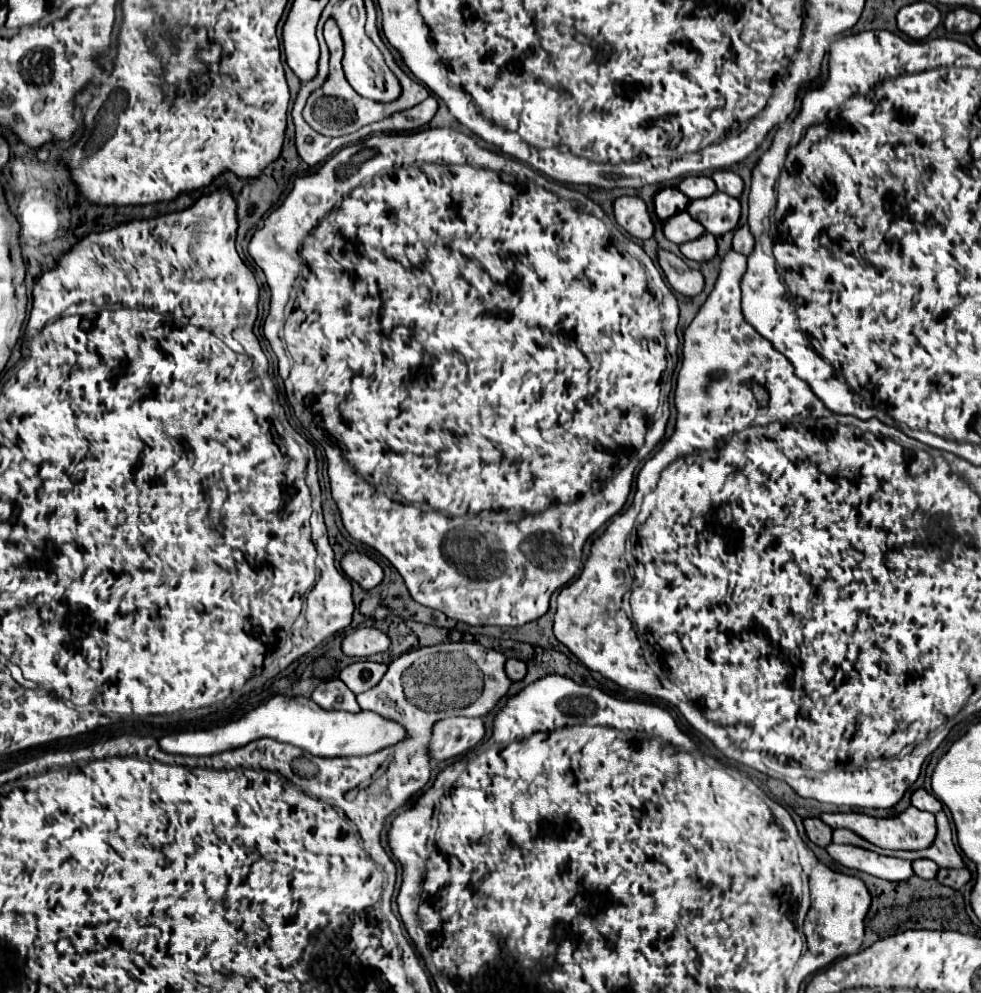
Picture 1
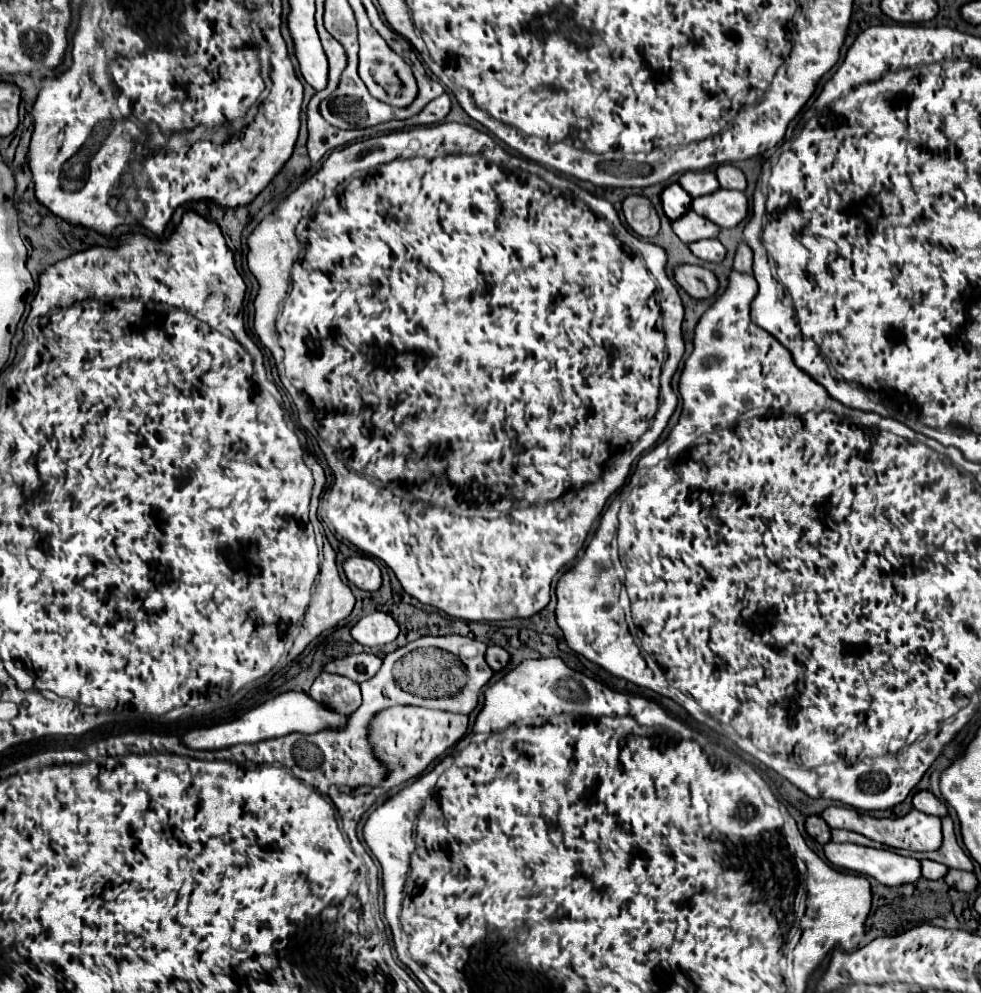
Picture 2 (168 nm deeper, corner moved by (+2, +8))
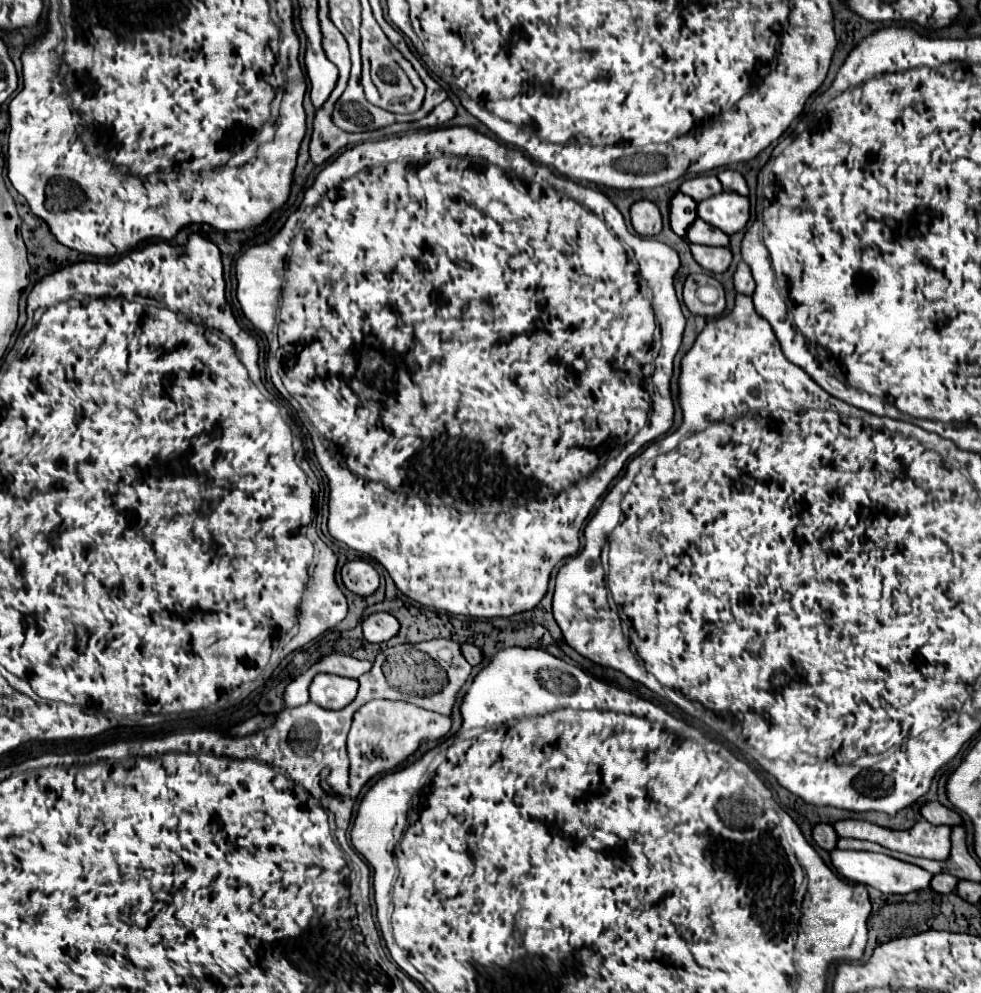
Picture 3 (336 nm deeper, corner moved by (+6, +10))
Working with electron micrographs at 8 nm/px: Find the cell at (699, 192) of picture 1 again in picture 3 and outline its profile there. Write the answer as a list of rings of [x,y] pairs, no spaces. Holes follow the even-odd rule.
[[[703,174],[703,176],[695,176],[695,178],[689,178],[689,180],[683,180],[683,184],[679,186],[679,192],[691,196],[695,202],[701,202],[709,196],[715,196],[719,194],[723,188],[717,180],[715,174]]]

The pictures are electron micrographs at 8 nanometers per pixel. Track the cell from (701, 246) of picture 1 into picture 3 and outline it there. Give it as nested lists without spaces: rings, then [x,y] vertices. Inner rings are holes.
[[[691,244],[691,252],[693,252],[693,258],[697,260],[697,264],[701,264],[707,272],[725,272],[731,264],[729,248]]]

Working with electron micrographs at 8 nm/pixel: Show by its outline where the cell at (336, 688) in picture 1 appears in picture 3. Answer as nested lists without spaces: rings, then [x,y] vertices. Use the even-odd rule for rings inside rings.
[[[317,674],[309,686],[311,702],[327,710],[341,710],[357,696],[357,680],[341,678],[335,674]]]

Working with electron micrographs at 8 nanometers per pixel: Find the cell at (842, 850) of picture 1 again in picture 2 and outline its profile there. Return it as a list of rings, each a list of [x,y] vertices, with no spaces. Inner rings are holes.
[[[829,842],[825,846],[825,856],[833,866],[843,868],[843,870],[853,870],[853,872],[863,874],[863,876],[871,876],[871,878],[875,878],[877,882],[881,882],[883,886],[889,886],[889,888],[911,884],[911,882],[917,882],[921,878],[921,862],[919,860],[899,856],[891,850],[875,850],[875,848],[867,848],[867,846],[859,846],[859,844]]]

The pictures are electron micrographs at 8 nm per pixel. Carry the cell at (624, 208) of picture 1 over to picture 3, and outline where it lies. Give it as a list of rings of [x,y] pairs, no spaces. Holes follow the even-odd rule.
[[[637,200],[629,208],[631,224],[641,236],[657,236],[661,232],[661,212],[651,200]]]

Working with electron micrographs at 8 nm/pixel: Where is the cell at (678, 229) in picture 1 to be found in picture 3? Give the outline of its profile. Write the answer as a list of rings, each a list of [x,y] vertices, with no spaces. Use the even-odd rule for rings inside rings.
[[[697,218],[687,230],[687,242],[705,244],[705,246],[729,246],[729,236],[715,226],[709,226],[701,218]]]

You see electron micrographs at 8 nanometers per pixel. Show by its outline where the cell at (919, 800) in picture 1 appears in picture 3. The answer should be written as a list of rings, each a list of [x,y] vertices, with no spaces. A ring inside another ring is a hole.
[[[925,802],[921,806],[921,816],[931,824],[945,824],[945,826],[961,824],[961,816],[939,802]]]

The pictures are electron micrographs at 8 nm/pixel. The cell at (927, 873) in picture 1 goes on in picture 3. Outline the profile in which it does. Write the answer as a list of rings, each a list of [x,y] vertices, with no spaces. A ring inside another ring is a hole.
[[[935,874],[931,880],[931,888],[937,892],[953,892],[957,886],[957,878],[951,874]]]

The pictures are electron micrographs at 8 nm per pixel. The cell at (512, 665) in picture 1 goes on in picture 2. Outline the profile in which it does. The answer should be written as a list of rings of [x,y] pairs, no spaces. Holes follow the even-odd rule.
[[[489,646],[487,652],[485,652],[485,662],[489,662],[489,666],[493,666],[493,670],[503,670],[509,662],[509,654],[499,648],[499,646]]]

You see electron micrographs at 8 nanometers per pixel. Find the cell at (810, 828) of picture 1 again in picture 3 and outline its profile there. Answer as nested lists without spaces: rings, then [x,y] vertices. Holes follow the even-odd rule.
[[[815,824],[813,826],[813,840],[823,850],[833,850],[837,844],[837,834],[833,832],[831,824]]]

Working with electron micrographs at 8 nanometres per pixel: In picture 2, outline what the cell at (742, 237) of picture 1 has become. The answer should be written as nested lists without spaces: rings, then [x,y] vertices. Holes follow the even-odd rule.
[[[743,242],[743,244],[739,244],[739,248],[737,248],[733,268],[735,268],[737,272],[743,272],[743,274],[753,274],[751,264],[753,264],[753,252],[751,252],[751,248]]]

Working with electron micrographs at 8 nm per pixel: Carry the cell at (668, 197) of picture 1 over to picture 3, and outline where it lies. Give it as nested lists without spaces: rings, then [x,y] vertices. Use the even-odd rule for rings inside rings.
[[[677,192],[671,198],[669,204],[669,212],[671,212],[671,228],[677,236],[685,236],[689,224],[693,224],[693,220],[697,218],[697,202],[681,192]]]

